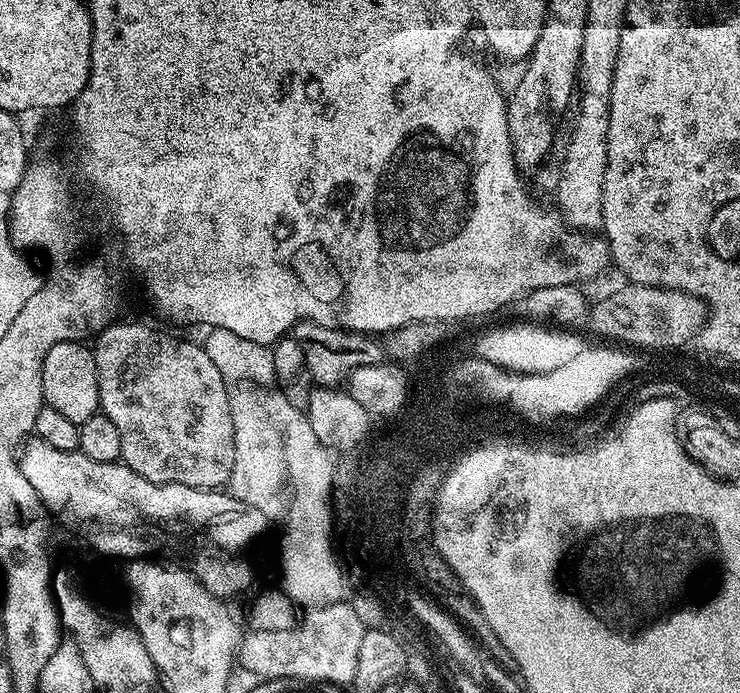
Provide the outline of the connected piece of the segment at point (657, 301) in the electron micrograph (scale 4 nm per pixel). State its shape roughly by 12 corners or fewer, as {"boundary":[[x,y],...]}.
{"boundary":[[631,282],[591,305],[598,335],[643,350],[694,339],[708,306],[677,288]]}

